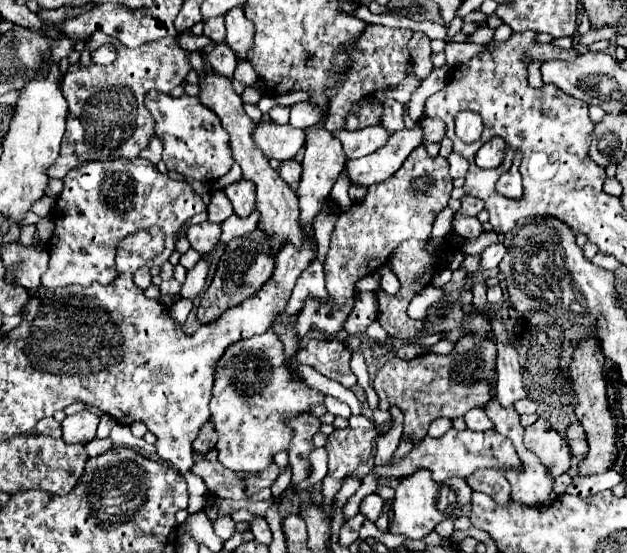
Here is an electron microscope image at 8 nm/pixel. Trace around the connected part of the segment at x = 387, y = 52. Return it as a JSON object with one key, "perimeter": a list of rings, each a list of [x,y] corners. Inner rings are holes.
{"perimeter":[[[369,26],[363,32],[363,36],[357,44],[363,54],[353,56],[353,64],[347,72],[347,80],[345,80],[343,88],[337,90],[335,94],[331,94],[331,100],[329,100],[331,104],[329,104],[329,116],[327,116],[325,126],[331,132],[345,128],[347,114],[355,102],[363,100],[365,96],[373,96],[379,90],[387,90],[391,86],[397,86],[407,76],[407,64],[409,64],[407,42],[411,40],[411,34],[413,34],[411,30],[387,28],[387,26]]]}

